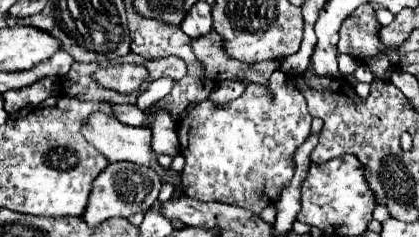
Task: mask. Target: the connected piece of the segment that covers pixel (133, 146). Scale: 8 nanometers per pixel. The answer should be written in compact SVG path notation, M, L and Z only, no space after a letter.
M91 115L89 123L83 127L83 137L93 145L97 147L97 151L101 151L111 163L115 161L131 161L131 163L137 163L137 165L145 165L149 169L153 169L161 181L173 185L175 189L181 189L185 193L185 181L183 181L183 171L175 171L171 167L163 167L159 161L157 161L157 155L151 147L151 131L147 127L131 127L131 125L125 125L121 121L117 121L115 117L109 117L109 115Z

